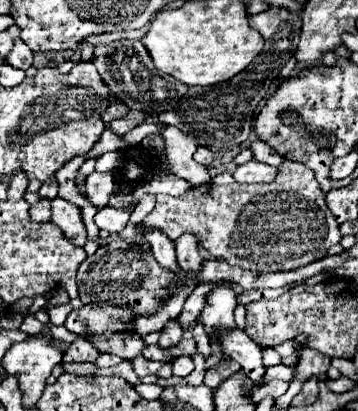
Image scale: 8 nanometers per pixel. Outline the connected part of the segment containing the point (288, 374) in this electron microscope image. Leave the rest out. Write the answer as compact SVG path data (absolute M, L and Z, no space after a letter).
M275 365L275 367L269 367L267 373L265 373L265 381L271 381L271 379L281 379L281 381L293 381L295 377L295 369L293 367L285 367L285 365Z

